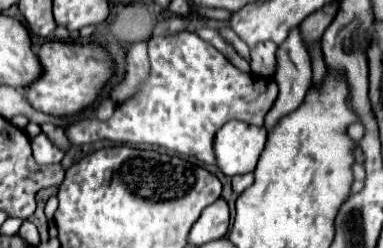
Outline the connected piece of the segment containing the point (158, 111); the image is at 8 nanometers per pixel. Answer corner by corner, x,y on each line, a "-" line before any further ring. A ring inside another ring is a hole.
180,33
180,35
168,35
168,37
152,37
148,41
148,55
150,55
150,77
142,83
136,97
116,107
114,115
108,121
98,119
86,119
76,125
68,127
68,139
72,145
82,145
98,139
110,139
116,143
146,143
146,145
160,145
180,155
196,157
208,165
216,163
214,155
214,135
216,129
220,129
224,123
236,119
244,123
264,125
264,117
274,105
278,97
278,85
274,79
256,77
252,79
250,73
244,73
236,69
218,49
214,49
208,41
204,41
196,33

